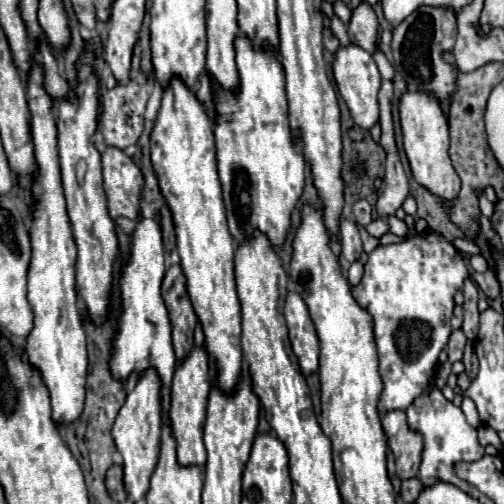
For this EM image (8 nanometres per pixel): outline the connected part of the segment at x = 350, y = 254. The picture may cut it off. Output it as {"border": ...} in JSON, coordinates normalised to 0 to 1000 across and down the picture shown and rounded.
{"border":[[[679,435],[675,438],[675,458],[671,458],[671,474],[675,474],[675,502],[687,518],[706,518],[718,506],[718,474],[714,474],[714,458],[710,446],[694,435]]]}

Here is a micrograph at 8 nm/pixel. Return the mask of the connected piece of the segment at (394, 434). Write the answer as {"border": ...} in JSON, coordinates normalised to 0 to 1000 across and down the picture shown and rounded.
{"border":[[[774,815],[758,831],[758,851],[770,867],[770,887],[786,907],[786,942],[817,950],[829,942],[837,867],[810,851],[802,815]]]}

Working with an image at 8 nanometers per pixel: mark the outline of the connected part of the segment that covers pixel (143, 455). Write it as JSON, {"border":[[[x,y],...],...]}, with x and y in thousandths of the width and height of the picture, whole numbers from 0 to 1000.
{"border":[[[294,732],[270,768],[254,780],[250,800],[242,804],[230,839],[222,847],[222,867],[230,879],[230,891],[246,907],[246,970],[254,978],[254,994],[270,998],[286,990],[298,966],[302,935],[313,919],[313,895],[317,895],[317,851],[321,851],[321,815],[317,815],[317,752],[306,732]]]}

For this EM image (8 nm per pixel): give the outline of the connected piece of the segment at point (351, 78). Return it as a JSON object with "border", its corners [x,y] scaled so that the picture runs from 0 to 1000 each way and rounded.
{"border":[[[675,93],[663,105],[663,125],[659,125],[659,145],[663,145],[663,163],[667,165],[673,190],[687,200],[698,236],[706,248],[718,256],[734,256],[750,240],[750,177],[754,177],[754,145],[750,133],[730,101],[718,93]]]}

